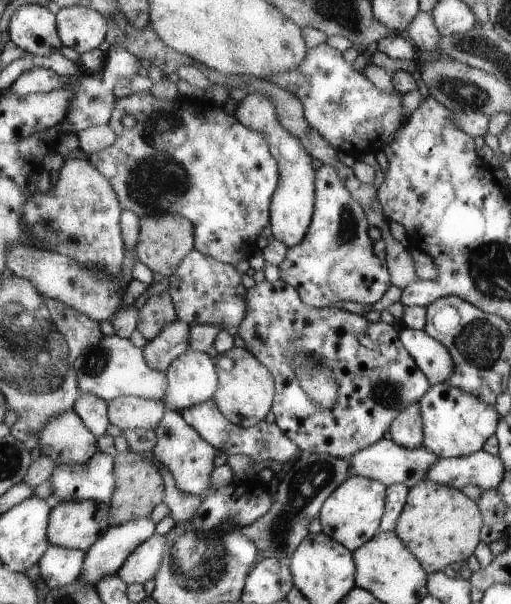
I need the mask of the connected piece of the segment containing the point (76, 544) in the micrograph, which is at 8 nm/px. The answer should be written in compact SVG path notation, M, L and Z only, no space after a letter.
M86 499L60 501L49 514L48 537L52 545L87 551L112 526L109 503Z

